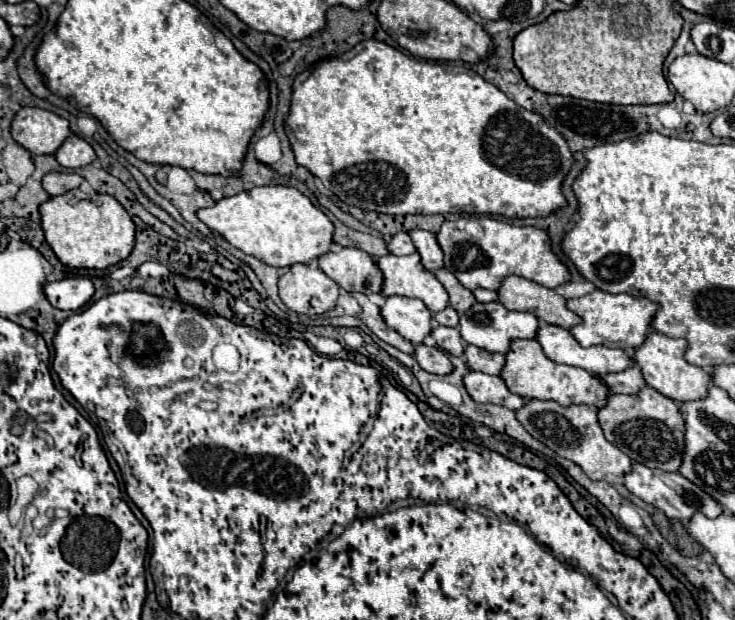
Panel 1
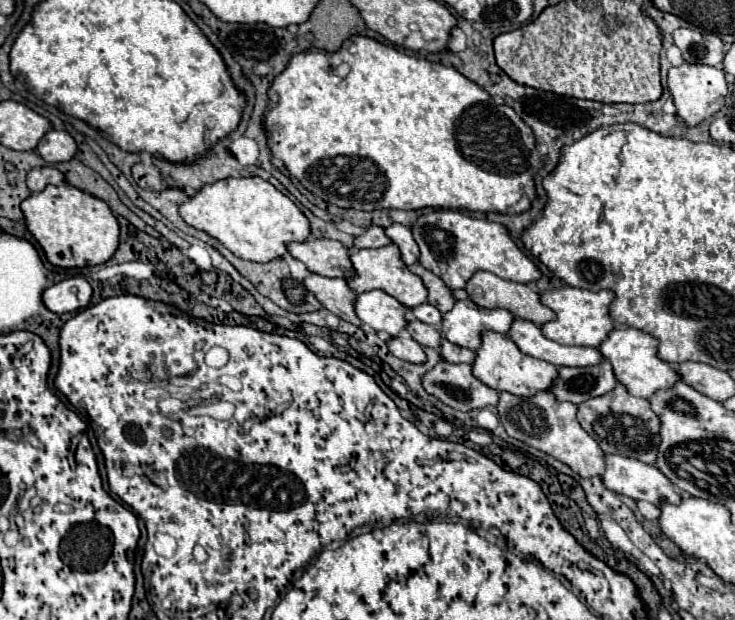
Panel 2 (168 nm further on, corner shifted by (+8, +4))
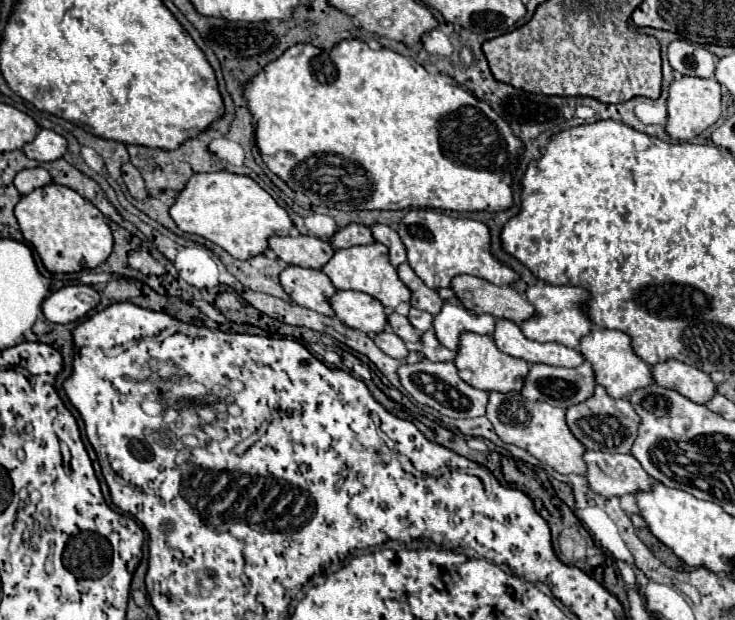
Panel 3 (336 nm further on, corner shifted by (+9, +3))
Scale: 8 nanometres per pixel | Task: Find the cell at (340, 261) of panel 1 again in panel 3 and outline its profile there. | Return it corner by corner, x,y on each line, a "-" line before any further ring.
271,236
267,240
269,248
281,258
285,264
305,266
305,268
323,268
327,260
333,256
333,248
329,242
315,236

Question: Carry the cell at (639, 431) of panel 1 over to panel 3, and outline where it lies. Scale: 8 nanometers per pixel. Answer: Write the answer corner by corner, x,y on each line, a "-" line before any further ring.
595,386
595,392
581,404
567,408
565,414
567,426
571,434
587,448
587,450
603,450
603,452
621,452
629,454
633,446
633,438
637,436
639,418
627,400
615,400
605,394
603,386

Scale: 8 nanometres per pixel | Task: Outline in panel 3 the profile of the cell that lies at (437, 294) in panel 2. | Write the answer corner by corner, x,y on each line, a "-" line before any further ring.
403,262
401,266
397,266
397,274
399,274
401,282
411,290
411,300
409,300
409,304
411,304
413,308
425,310
425,312
429,312
429,314
433,314
433,316
441,310
443,300
437,296
435,290
427,288
427,286
421,282
421,278
417,278
417,274
413,274
413,270
411,270
411,266
409,266
407,262

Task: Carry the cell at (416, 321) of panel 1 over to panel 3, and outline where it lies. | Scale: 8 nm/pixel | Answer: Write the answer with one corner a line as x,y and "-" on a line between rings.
337,290
331,298
329,304
335,312
335,316
347,324
349,328
361,330
365,334
381,332
387,326
387,312
377,302
373,296
355,292
355,290

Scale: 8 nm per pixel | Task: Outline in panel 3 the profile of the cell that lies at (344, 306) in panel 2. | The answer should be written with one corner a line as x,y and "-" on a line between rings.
287,266
279,274
279,282
289,298
309,310
315,310
325,316
333,316
329,306
329,298
337,292
329,278
321,270
301,268
301,266

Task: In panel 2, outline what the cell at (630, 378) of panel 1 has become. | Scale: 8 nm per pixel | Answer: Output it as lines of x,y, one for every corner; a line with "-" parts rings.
602,361
594,367
560,367
560,375
552,393
562,401
582,403
590,397
600,397
618,385
610,361

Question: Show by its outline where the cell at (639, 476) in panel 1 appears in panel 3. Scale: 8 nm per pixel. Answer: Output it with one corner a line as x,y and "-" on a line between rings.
587,450
583,460
587,464
589,488
601,496
635,494
637,490
649,490
653,482
631,454

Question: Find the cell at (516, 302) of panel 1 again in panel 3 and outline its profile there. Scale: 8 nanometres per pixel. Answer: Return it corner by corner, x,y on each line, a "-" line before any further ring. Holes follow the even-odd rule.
455,276
451,280
451,290
465,308
477,314
491,314
515,324
533,316
533,306
511,286
495,286
475,276
-
465,292
471,292
471,298
465,298

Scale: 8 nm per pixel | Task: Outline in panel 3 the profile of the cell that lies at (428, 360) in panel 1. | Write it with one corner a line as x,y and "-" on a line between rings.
387,330
379,332
379,334
375,334
373,342
391,358
403,360
409,354
409,350
405,350
405,342
401,342
401,338
397,338
397,334
393,334
393,332
387,332

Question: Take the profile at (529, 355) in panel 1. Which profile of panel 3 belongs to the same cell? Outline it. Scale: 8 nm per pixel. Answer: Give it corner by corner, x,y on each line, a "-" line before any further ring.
463,332
459,336
457,358
455,358
453,364
457,366
457,372
459,372
461,380
465,380
469,386
485,390
485,392
521,390
525,370
529,370
529,364
525,360
501,354
491,336
481,336
481,334
473,334
473,332

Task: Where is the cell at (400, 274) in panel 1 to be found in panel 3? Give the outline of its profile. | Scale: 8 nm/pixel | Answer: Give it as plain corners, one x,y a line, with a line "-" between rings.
379,242
335,250
333,258
321,268
321,272
329,276
331,284
337,290
365,292
369,296
375,296
387,308
395,308
401,302
409,302
409,290
405,290
405,284
397,278
397,270
389,266
389,254
385,254
385,246
381,246

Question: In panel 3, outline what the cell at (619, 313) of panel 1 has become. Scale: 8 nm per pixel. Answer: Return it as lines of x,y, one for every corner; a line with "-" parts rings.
539,282
525,292
527,300
535,306
535,314
521,322
521,332
525,338
535,342
557,342
567,348
577,348
579,340
591,330
591,320
585,316
585,302
589,300
589,292
575,286
553,286

